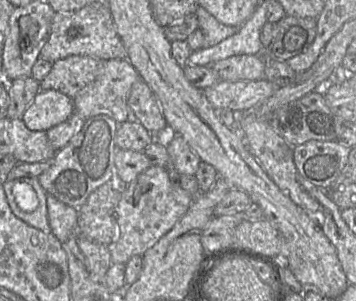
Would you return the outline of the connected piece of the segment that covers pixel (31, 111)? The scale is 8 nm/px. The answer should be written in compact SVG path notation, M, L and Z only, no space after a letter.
M41 90L25 110L22 120L32 131L47 131L75 112L72 98L53 90Z

